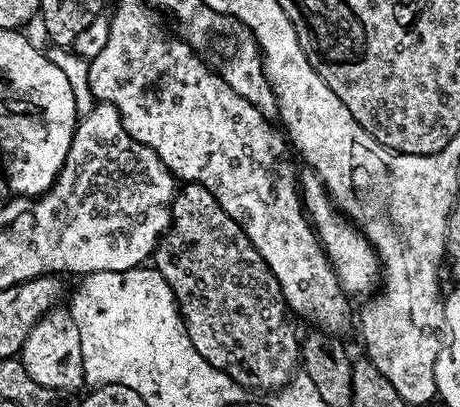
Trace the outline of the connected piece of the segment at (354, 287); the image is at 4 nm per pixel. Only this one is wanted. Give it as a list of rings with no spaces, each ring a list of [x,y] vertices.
[[[311,169],[301,170],[298,175],[298,182],[305,212],[312,223],[312,228],[316,230],[316,237],[320,240],[328,263],[338,277],[340,288],[349,297],[355,297],[355,295],[371,296],[377,290],[381,269],[380,258],[377,257],[370,241],[353,223],[340,214],[340,210],[332,203],[328,190],[324,188],[315,171]]]

